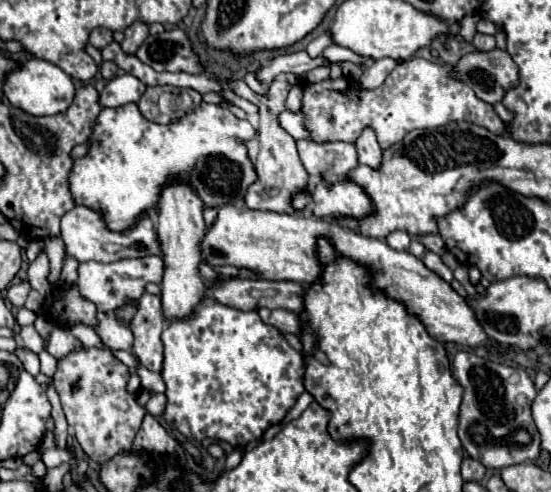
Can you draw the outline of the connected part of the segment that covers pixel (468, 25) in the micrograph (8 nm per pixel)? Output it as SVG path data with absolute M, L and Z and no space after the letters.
M467 16L467 20L463 20L463 24L461 24L461 36L463 36L467 42L473 40L477 22L479 22L479 16Z

